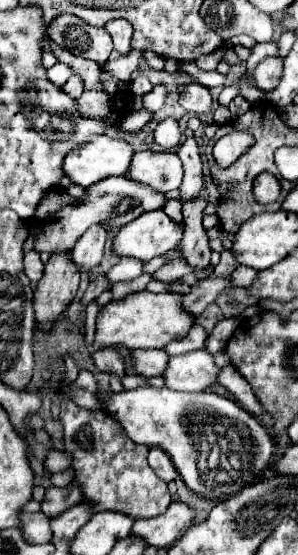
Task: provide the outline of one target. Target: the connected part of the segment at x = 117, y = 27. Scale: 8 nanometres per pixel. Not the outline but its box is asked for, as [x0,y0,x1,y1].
[105,20,133,54]

